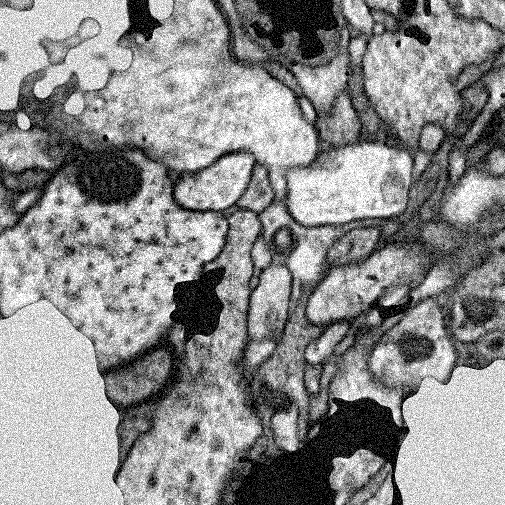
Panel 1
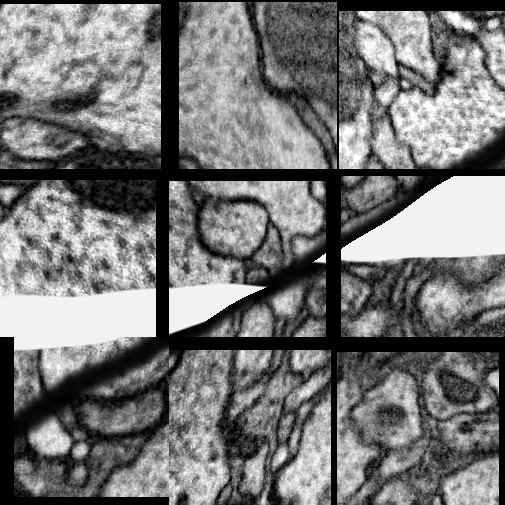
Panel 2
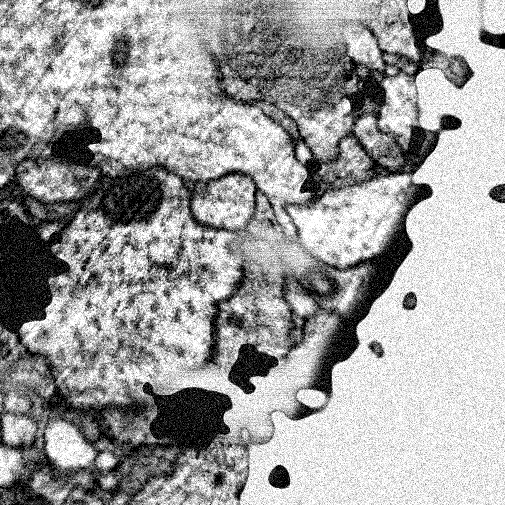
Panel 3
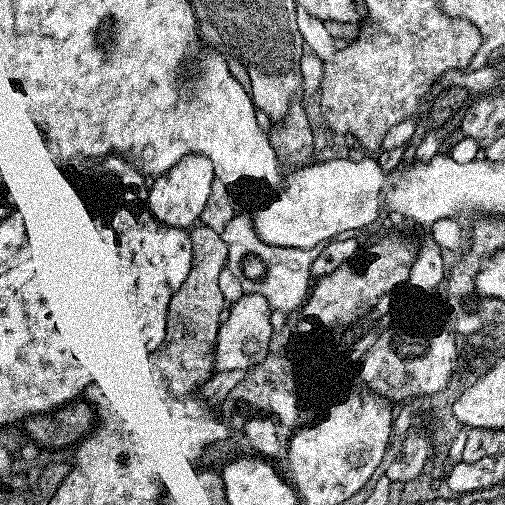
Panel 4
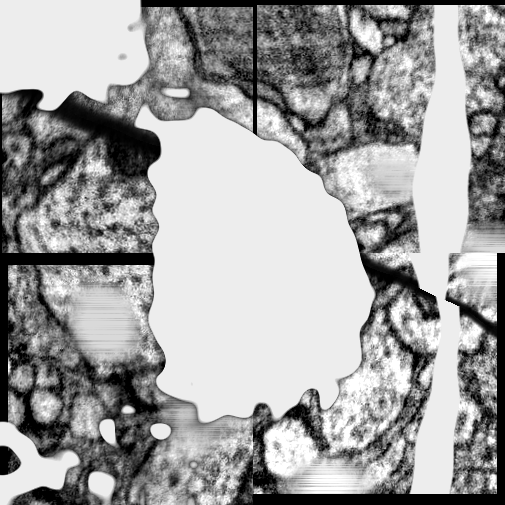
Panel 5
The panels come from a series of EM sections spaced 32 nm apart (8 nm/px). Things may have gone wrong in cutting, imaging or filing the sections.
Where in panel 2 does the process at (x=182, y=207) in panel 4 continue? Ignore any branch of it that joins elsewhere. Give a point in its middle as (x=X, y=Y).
(x=233, y=231)

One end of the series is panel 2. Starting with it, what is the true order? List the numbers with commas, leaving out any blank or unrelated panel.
2, 3, 1, 5, 4

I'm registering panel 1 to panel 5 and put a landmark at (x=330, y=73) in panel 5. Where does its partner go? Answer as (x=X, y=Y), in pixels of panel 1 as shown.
(x=330, y=54)

